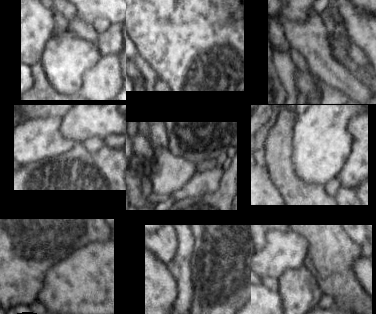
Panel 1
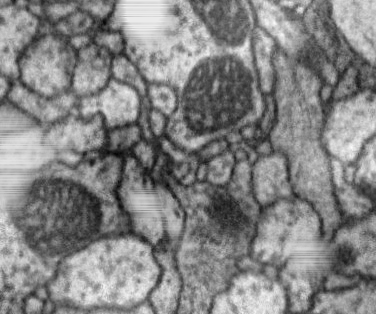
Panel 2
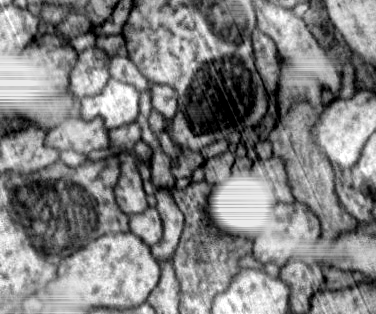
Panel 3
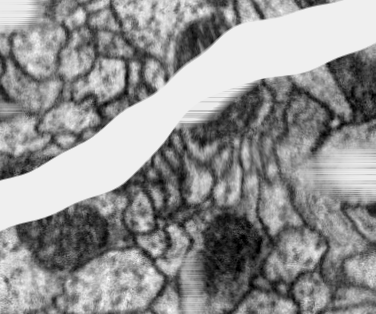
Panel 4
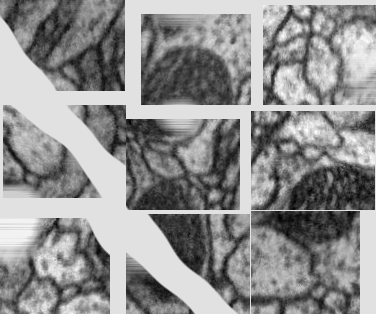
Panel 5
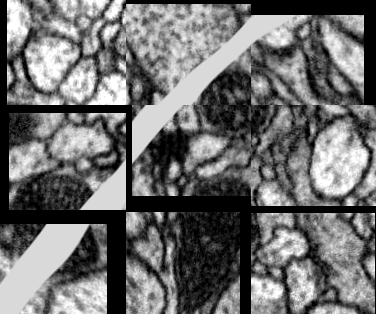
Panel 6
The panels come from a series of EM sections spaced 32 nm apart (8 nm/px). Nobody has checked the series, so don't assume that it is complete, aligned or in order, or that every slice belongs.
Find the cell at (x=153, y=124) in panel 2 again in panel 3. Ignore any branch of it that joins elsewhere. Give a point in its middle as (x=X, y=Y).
(x=157, y=121)

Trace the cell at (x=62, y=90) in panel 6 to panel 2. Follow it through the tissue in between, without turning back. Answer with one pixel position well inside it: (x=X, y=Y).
(x=91, y=75)

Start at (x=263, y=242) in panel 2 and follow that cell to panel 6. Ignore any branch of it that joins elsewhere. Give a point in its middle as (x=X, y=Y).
(x=289, y=244)

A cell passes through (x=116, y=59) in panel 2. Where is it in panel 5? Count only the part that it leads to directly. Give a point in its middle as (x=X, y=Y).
(x=297, y=49)

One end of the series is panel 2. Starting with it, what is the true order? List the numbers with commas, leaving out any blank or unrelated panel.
2, 3, 4, 5, 1, 6

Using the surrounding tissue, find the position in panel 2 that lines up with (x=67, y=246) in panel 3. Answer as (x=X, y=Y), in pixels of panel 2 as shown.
(x=67, y=246)

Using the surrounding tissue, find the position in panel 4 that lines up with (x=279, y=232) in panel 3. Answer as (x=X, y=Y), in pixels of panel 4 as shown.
(x=288, y=252)

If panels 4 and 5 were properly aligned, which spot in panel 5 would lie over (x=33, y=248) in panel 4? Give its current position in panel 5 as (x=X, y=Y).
(x=349, y=216)

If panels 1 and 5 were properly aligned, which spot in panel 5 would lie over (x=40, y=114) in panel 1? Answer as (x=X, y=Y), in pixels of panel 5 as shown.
(x=358, y=127)

